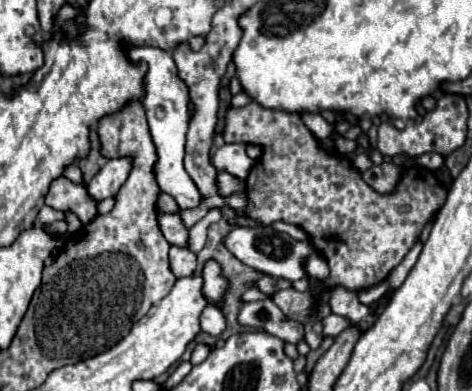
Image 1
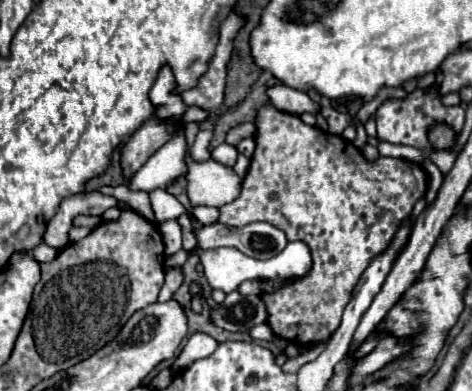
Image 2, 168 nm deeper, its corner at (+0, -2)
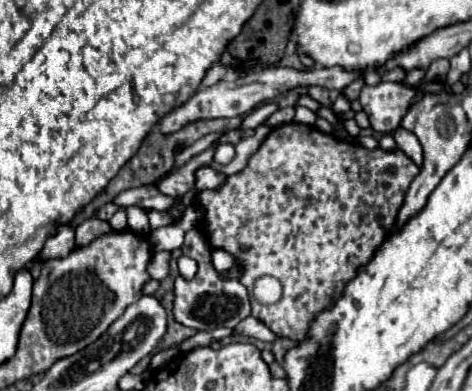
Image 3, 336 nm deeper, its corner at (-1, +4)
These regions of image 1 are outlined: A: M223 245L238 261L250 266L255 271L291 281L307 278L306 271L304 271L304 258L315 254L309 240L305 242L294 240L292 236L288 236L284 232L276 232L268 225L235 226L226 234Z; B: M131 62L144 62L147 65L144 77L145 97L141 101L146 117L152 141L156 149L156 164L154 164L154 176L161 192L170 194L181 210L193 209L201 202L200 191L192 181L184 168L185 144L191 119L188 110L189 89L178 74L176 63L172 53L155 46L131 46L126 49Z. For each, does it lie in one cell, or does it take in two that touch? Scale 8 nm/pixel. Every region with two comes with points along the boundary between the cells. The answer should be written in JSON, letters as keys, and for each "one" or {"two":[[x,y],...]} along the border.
{"A":"one","B":"one"}

